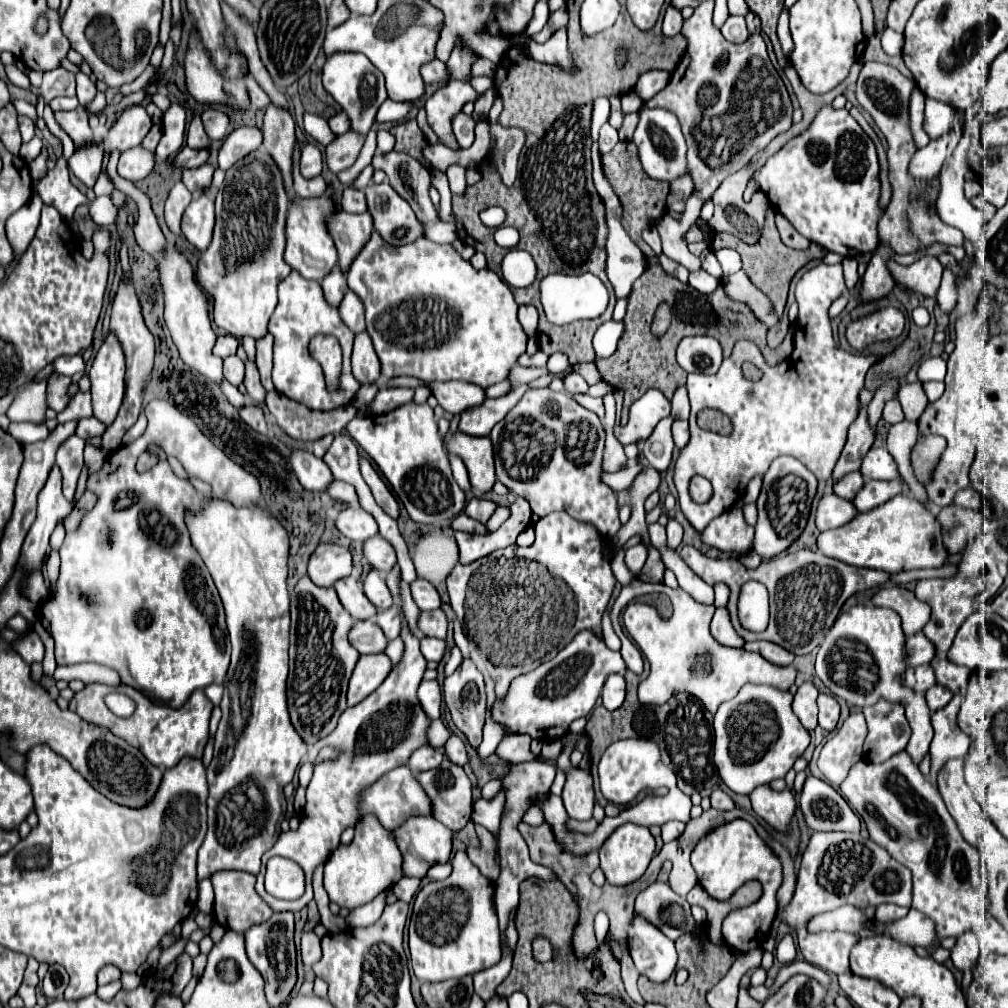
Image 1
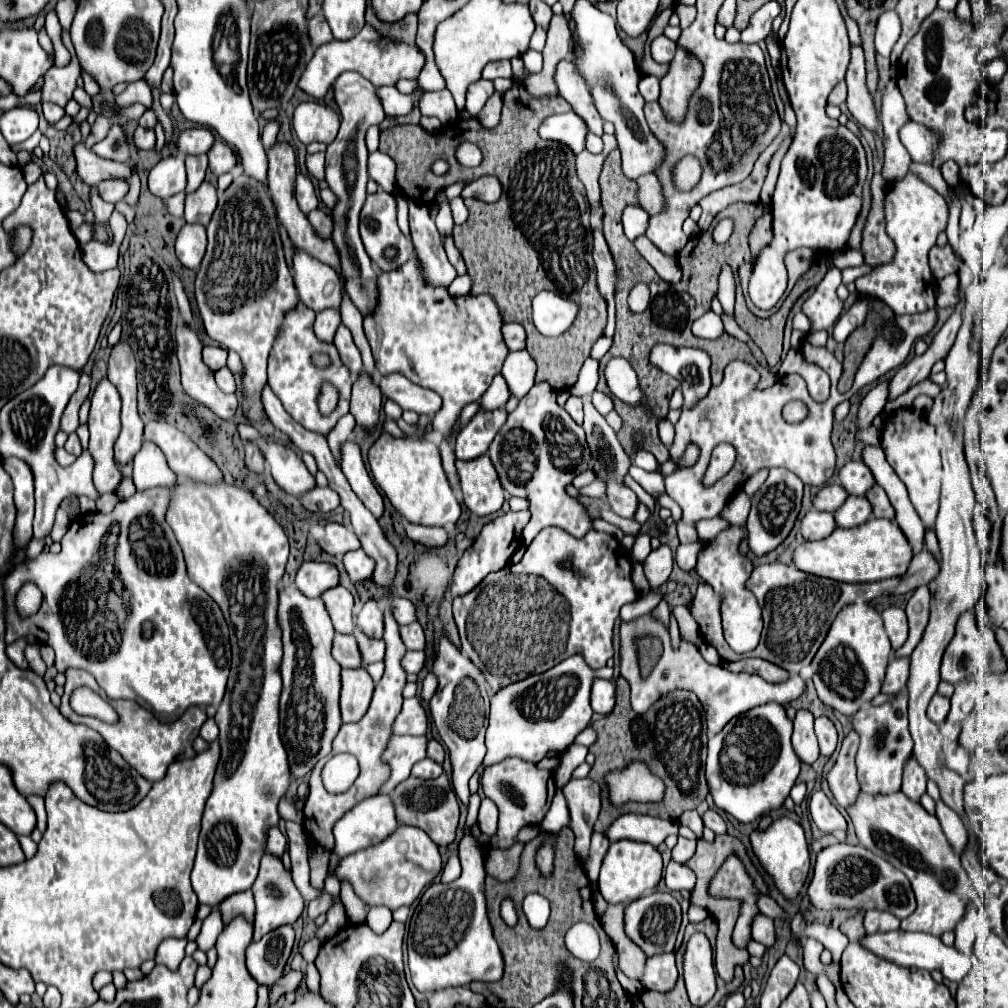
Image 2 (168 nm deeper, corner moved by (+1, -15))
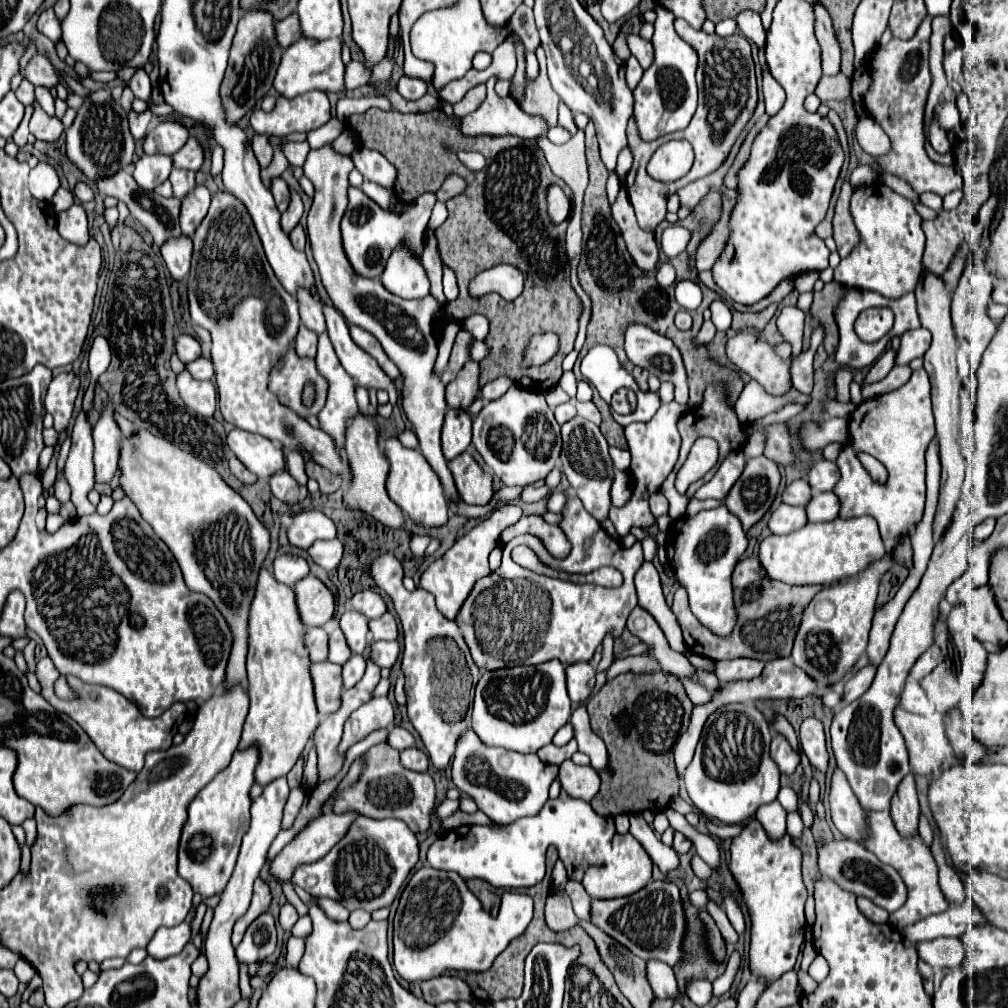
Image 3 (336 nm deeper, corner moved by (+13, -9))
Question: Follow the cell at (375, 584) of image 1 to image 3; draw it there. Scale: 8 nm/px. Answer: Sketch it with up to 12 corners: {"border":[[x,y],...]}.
{"border":[[348,608],[340,628],[352,652],[368,644],[368,620]]}

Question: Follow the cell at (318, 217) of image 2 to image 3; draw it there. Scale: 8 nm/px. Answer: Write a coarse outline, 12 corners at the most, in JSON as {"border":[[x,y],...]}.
{"border":[[302,224],[290,232],[296,250],[304,250],[306,232]]}

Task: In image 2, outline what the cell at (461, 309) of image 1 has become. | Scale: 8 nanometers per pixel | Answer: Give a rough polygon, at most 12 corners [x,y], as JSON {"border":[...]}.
{"border":[[416,258],[380,274],[364,334],[380,374],[442,398],[444,436],[508,356],[490,296]]}

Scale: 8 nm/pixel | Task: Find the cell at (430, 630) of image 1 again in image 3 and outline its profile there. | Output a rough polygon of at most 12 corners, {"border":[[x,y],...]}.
{"border":[[386,612],[370,620],[372,640],[396,640],[396,618]]}

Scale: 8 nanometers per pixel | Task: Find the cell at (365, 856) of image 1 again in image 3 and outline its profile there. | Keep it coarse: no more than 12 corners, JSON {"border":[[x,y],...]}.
{"border":[[284,904],[280,910],[280,924],[290,930],[296,920],[294,906]]}

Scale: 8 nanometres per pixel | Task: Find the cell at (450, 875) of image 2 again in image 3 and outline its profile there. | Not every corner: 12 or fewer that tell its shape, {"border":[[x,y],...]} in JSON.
{"border":[[560,792],[508,826],[460,826],[428,864],[506,890],[606,862],[610,816]]}

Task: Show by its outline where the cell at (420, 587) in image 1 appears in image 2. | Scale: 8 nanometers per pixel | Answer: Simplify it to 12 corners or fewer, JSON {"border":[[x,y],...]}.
{"border":[[406,598],[390,600],[398,624],[416,622],[414,604]]}

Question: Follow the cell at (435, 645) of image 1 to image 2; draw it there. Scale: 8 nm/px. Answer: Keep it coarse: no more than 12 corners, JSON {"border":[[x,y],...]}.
{"border":[[410,650],[402,658],[408,674],[418,674],[424,666],[424,652]]}

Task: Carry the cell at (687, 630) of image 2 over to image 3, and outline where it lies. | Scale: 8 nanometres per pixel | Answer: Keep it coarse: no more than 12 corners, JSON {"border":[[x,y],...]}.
{"border":[[644,562],[638,604],[656,618],[670,648],[686,654],[678,618],[666,604],[658,570]]}

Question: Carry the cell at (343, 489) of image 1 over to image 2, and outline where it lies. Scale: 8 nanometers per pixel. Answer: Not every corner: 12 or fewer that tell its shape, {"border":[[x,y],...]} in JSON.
{"border":[[332,488],[304,492],[300,504],[310,512],[330,512],[340,506]]}

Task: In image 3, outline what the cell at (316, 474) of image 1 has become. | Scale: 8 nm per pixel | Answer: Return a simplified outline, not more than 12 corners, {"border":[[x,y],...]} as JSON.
{"border":[[234,428],[228,446],[258,478],[286,470],[282,448]]}

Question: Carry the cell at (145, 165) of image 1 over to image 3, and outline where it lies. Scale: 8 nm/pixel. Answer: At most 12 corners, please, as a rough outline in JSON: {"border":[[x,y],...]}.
{"border":[[86,182],[74,188],[76,198],[82,202],[94,200],[94,190]]}

